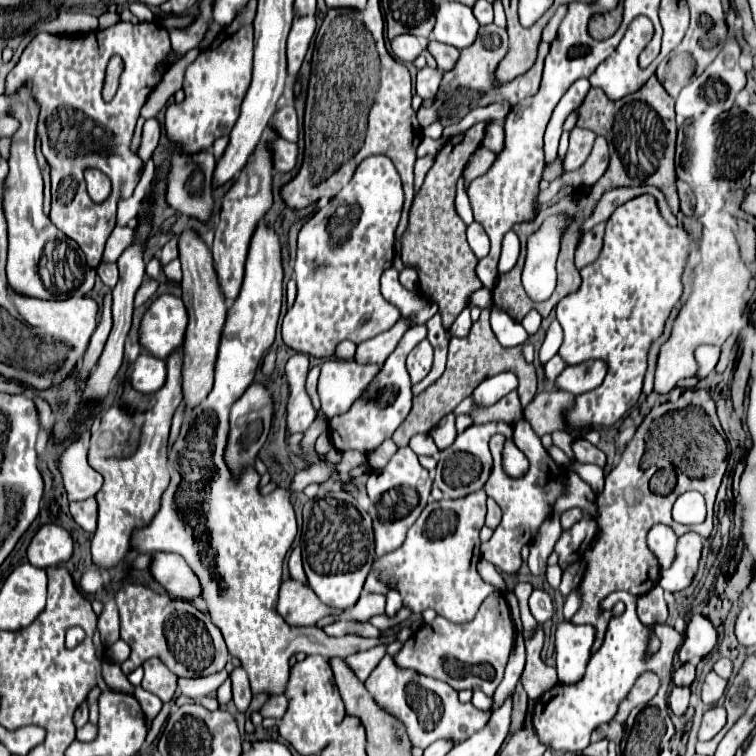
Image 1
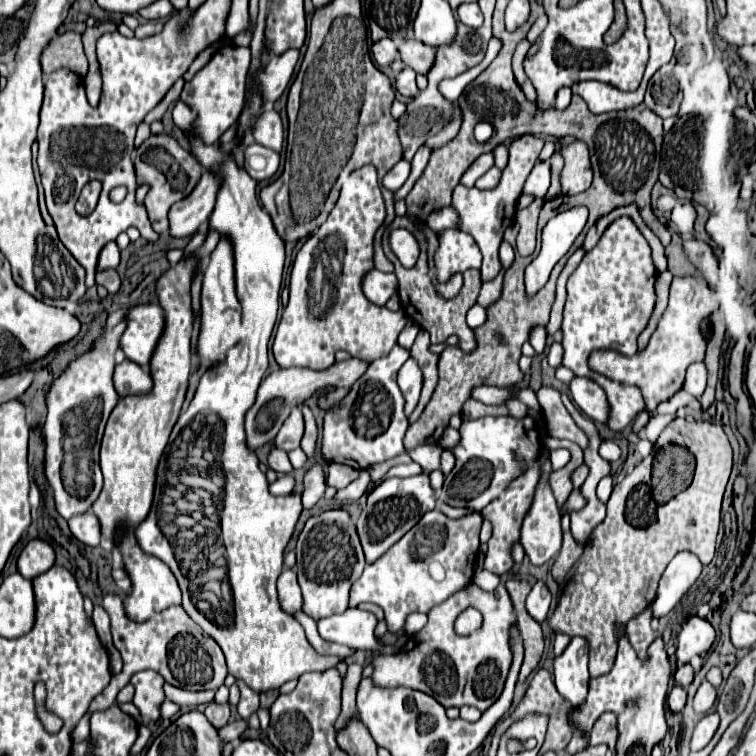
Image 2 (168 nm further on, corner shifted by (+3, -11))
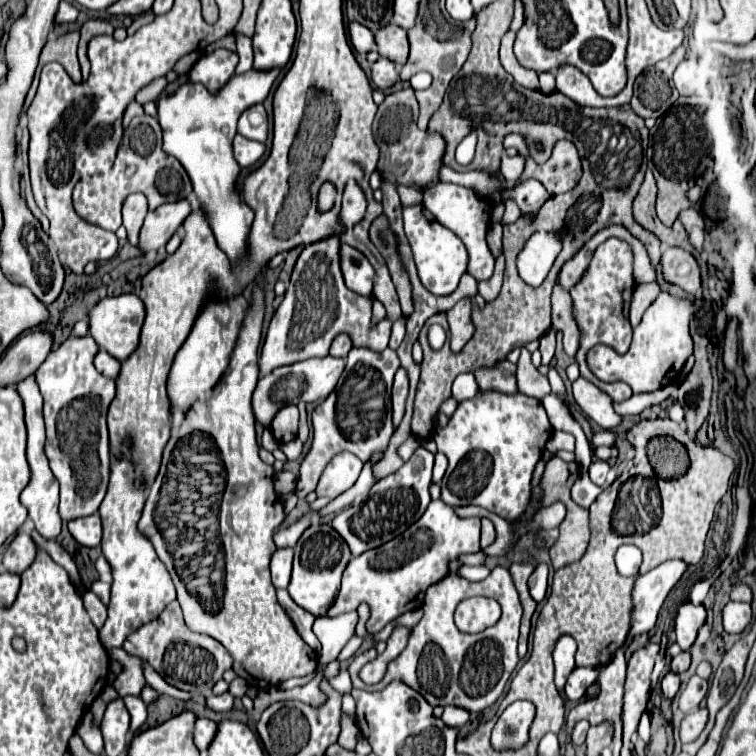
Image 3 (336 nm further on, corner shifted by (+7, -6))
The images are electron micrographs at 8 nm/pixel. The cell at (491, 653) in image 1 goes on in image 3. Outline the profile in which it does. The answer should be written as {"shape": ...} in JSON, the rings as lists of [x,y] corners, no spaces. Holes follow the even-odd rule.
{"shape":[[[496,567],[492,573],[480,581],[470,583],[458,575],[446,575],[442,581],[434,583],[426,591],[424,599],[424,615],[420,623],[412,629],[408,647],[388,665],[388,671],[384,679],[378,685],[366,685],[358,677],[358,671],[372,659],[376,659],[376,649],[368,649],[354,657],[354,661],[348,667],[348,673],[352,677],[352,685],[356,689],[364,691],[382,691],[390,681],[400,679],[414,691],[418,691],[432,707],[436,705],[456,705],[470,713],[478,713],[492,705],[504,691],[512,671],[518,663],[518,629],[520,629],[520,617],[522,617],[522,605],[518,601],[516,587],[512,583],[510,571],[506,567]],[[474,595],[492,597],[502,607],[502,617],[496,625],[484,629],[482,633],[460,633],[454,625],[454,609],[456,605]]]}

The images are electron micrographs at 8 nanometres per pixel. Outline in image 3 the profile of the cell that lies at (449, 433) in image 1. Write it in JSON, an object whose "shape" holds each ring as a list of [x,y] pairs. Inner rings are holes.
{"shape":[[[435,454],[435,462],[432,474],[432,483],[440,483],[448,466],[448,460],[445,455]]]}

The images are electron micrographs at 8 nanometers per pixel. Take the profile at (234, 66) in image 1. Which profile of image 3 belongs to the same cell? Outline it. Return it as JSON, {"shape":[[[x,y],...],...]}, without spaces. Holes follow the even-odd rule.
{"shape":[[[218,49],[196,61],[196,65],[190,71],[190,81],[202,83],[208,91],[216,93],[218,87],[222,89],[224,83],[234,75],[236,63],[238,63],[236,53],[228,49]]]}

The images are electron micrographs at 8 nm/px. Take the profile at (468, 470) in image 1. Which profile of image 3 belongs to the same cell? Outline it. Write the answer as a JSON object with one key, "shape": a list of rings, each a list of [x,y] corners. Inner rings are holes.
{"shape":[[[478,391],[476,397],[460,401],[448,425],[434,433],[438,451],[448,457],[448,469],[440,483],[442,501],[450,507],[478,505],[514,521],[528,507],[532,473],[550,435],[552,425],[536,397]]]}

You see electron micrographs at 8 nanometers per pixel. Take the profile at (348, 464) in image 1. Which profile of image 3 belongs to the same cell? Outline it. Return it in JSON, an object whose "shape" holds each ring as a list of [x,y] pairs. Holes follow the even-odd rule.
{"shape":[[[294,439],[280,446],[281,450],[287,456],[288,460],[294,461],[299,458],[303,450],[303,443],[298,439]]]}

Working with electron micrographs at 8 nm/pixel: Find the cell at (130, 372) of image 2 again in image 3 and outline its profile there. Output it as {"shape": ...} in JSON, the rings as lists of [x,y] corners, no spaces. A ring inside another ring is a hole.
{"shape":[[[98,349],[98,355],[94,357],[94,367],[110,379],[116,379],[118,373],[120,373],[120,361],[114,359],[112,355],[108,355],[108,351],[102,351],[102,349]]]}

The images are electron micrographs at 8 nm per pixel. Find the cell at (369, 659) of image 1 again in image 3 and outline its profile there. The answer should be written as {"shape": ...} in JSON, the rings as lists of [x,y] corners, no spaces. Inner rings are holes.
{"shape":[[[342,715],[342,731],[340,731],[338,745],[348,749],[348,751],[354,751],[354,747],[356,747],[356,733],[358,733],[358,727],[354,725],[354,721],[348,715]]]}

